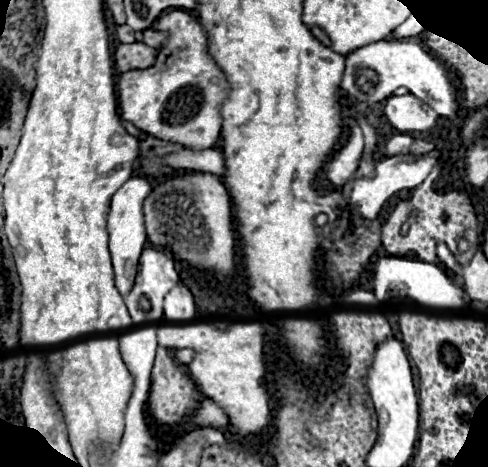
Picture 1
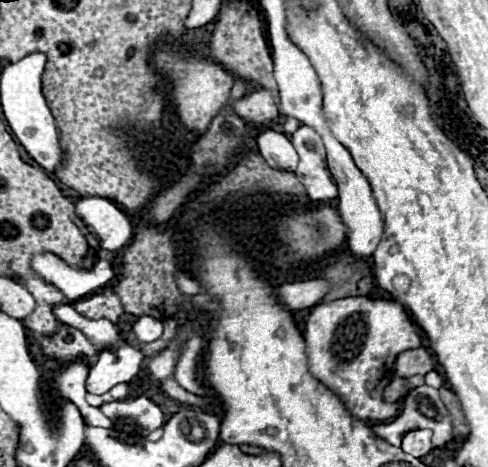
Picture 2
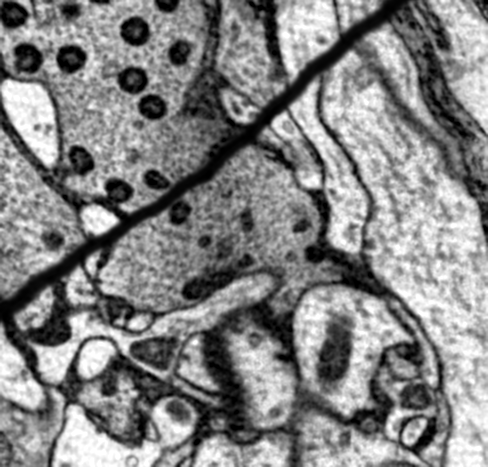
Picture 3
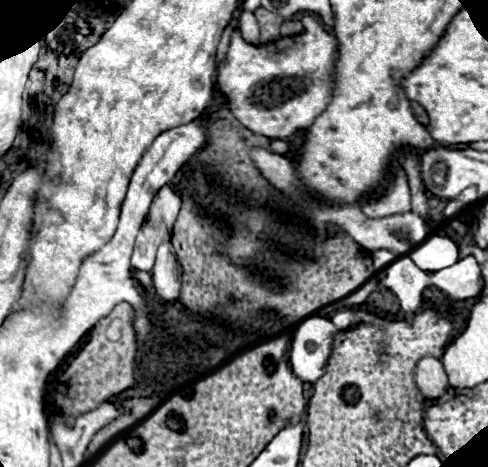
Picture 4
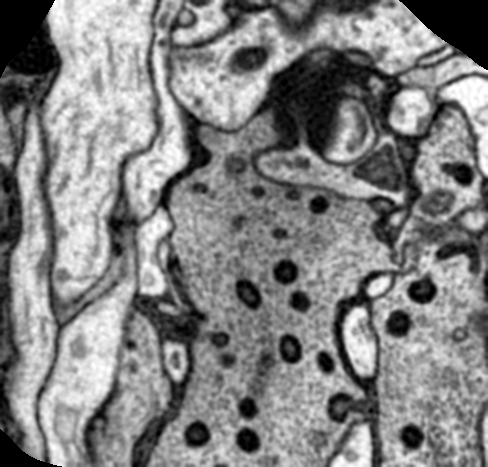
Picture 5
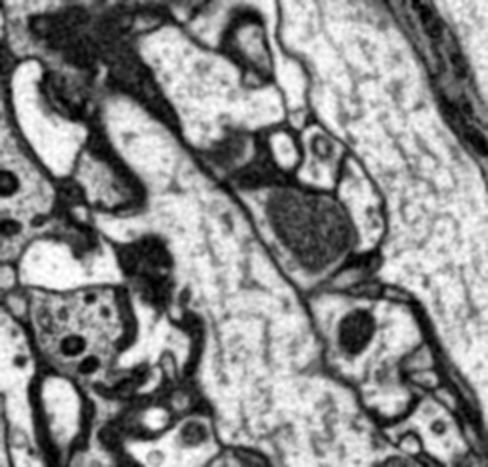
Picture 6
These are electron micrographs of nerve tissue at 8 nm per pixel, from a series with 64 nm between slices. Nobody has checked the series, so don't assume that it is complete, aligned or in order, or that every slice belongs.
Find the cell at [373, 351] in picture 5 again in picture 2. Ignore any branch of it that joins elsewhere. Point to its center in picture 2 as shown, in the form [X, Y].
[113, 229]

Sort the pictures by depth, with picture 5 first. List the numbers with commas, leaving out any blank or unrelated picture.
5, 3, 4, 2, 1, 6

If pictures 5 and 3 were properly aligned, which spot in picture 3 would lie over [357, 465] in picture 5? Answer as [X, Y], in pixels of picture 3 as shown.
[28, 122]

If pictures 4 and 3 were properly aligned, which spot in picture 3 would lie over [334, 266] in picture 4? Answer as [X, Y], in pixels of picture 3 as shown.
[165, 277]

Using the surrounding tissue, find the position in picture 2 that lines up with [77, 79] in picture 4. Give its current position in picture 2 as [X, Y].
[472, 191]

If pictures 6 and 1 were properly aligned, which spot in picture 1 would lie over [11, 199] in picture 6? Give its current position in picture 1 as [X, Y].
[446, 333]

